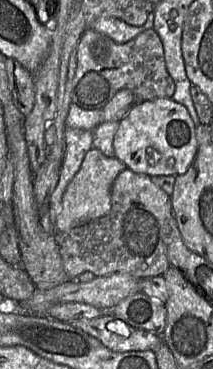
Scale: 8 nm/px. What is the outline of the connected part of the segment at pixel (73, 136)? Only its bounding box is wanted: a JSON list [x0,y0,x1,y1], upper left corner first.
[48,127,94,232]

